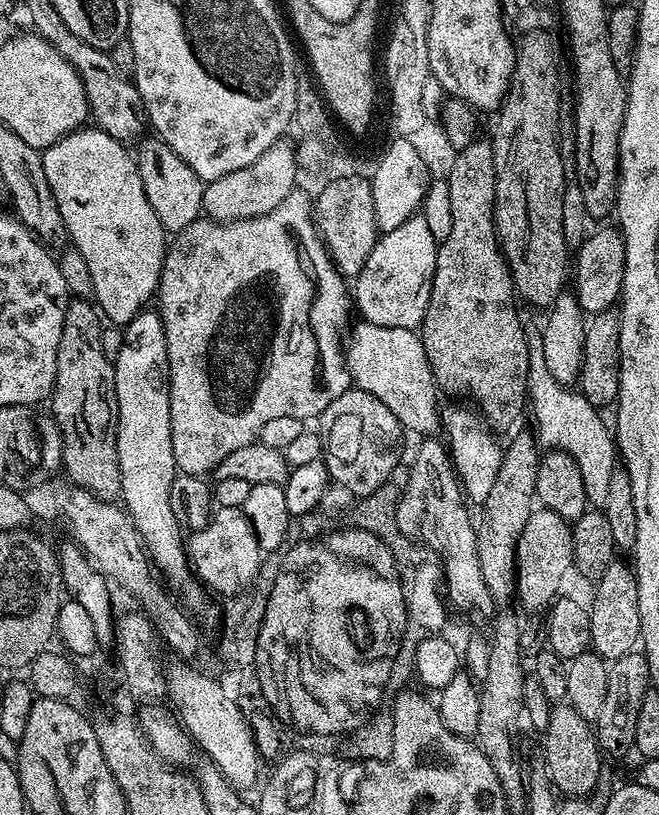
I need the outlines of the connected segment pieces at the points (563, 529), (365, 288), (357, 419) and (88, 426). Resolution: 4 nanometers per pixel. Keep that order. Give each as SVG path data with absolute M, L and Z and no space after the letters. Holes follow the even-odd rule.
M537 507L522 526L522 534L516 543L516 579L514 596L519 607L528 612L543 613L557 599L564 575L573 571L572 524L554 514L554 510ZM557 591L557 592L556 592Z
M422 214L411 216L402 226L383 233L377 239L366 266L354 280L354 308L365 321L377 326L419 329L424 323L426 306L430 302L430 290L436 269L438 242L426 226Z
M357 386L349 388L334 398L334 402L330 402L324 411L322 423L322 459L328 468L329 477L335 483L354 490L358 498L368 496L389 483L400 460L402 427L398 418L374 394L366 393Z
M76 298L69 303L66 322L62 332L62 342L58 348L58 370L56 371L56 385L52 388L50 397L51 415L54 417L56 424L60 427L60 436L64 439L64 451L62 453L62 468L72 478L72 484L78 488L85 488L87 492L92 492L101 500L112 500L119 497L120 494L120 471L118 470L118 446L116 445L116 427L118 426L118 398L114 390L114 370L112 369L113 361L108 360L106 354L102 352L102 332L105 325L102 323L101 313L98 311L95 303L88 298Z

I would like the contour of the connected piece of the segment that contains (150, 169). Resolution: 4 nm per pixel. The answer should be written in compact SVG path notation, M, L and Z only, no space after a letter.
M141 139L138 144L140 152L138 151L136 165L142 178L142 190L146 190L146 198L150 198L150 206L154 206L154 214L158 214L158 222L162 222L165 233L175 234L201 219L204 212L205 181L200 180L198 174L194 174L194 170L190 170L190 166L186 166L186 162L182 162L182 158L178 158L178 154L174 154L174 150L170 150L170 146L166 146L163 140L148 139Z

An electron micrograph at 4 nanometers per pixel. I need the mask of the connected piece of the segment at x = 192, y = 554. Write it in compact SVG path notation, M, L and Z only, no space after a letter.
M217 507L211 520L187 537L186 547L194 575L209 593L222 592L222 595L229 598L236 592L236 588L249 587L254 574L262 569L258 538L250 526L248 515L239 508Z

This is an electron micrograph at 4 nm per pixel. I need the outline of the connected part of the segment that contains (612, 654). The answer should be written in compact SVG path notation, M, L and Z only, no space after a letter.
M620 558L613 559L611 564L595 581L596 593L590 603L590 638L591 651L603 656L611 662L622 658L627 652L633 651L641 643L640 615L638 614L638 586L636 573L631 563L623 564Z

